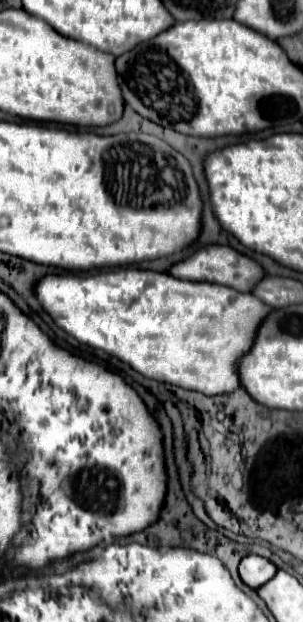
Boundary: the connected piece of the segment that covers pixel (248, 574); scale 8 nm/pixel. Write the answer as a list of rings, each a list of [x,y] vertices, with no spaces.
[[[246,555],[240,561],[240,579],[244,585],[248,585],[250,589],[258,589],[264,583],[268,583],[274,575],[276,575],[276,565],[264,557],[258,555]]]

